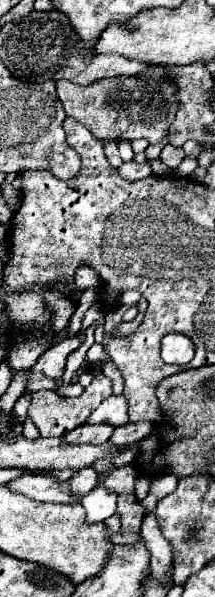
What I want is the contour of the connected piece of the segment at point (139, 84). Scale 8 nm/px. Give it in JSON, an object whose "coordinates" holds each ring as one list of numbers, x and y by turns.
{"coordinates":[[151,66,141,76,131,78,103,78,89,86,77,86,69,80,57,80,57,96,67,116,79,120,99,140,135,140,147,138,151,144,159,142,177,112,177,86,165,78,165,68]]}

